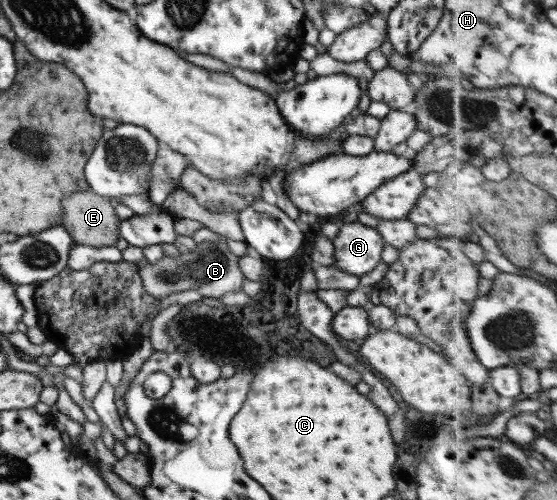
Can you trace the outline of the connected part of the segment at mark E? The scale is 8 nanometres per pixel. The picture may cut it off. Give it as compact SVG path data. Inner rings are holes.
M80 191L70 194L68 199L62 199L61 226L72 237L74 244L88 245L90 247L114 246L118 235L120 219L116 217L115 206L92 191Z

